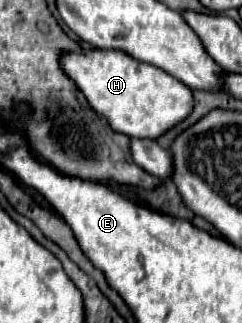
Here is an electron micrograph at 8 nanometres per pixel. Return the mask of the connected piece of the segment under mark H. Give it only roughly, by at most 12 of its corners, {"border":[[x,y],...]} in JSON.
{"border":[[118,50],[62,54],[112,130],[158,140],[192,114],[170,74]]}

